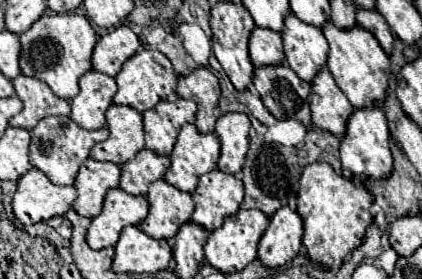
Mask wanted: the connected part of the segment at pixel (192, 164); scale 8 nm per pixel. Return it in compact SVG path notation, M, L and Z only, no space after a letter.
M193 123L181 127L177 143L171 151L171 167L165 173L165 181L179 191L191 193L197 179L217 167L219 139L215 133L199 133Z

